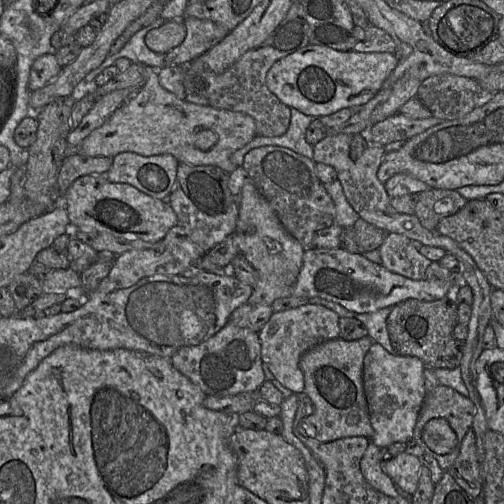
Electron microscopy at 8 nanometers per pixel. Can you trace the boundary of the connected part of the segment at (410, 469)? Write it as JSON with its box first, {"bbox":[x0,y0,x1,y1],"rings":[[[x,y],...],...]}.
{"bbox":[381,452,423,495],"rings":[[[403,452],[387,461],[382,461],[381,466],[402,491],[409,495],[415,493],[423,466],[421,459]]]}

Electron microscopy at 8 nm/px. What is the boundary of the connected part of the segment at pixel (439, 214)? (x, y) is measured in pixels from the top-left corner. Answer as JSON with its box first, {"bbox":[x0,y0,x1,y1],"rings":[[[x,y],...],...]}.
{"bbox":[415,189,468,230],"rings":[[[428,189],[415,196],[415,215],[421,225],[428,230],[436,230],[445,217],[461,210],[468,200],[457,190]]]}

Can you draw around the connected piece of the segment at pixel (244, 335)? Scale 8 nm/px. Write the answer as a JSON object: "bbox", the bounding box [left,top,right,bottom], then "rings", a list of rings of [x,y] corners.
{"bbox":[172,320,266,396],"rings":[[[231,320],[215,335],[195,346],[180,348],[172,357],[172,365],[208,396],[232,396],[257,392],[266,381],[261,358],[261,342],[256,332],[235,325]]]}

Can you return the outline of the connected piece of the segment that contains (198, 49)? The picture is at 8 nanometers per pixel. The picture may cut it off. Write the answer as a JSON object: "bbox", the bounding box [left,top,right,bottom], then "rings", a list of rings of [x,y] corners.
{"bbox":[165,17,230,66],"rings":[[[185,17],[184,41],[165,54],[165,65],[187,66],[191,61],[222,41],[230,31],[224,26],[206,19]]]}

